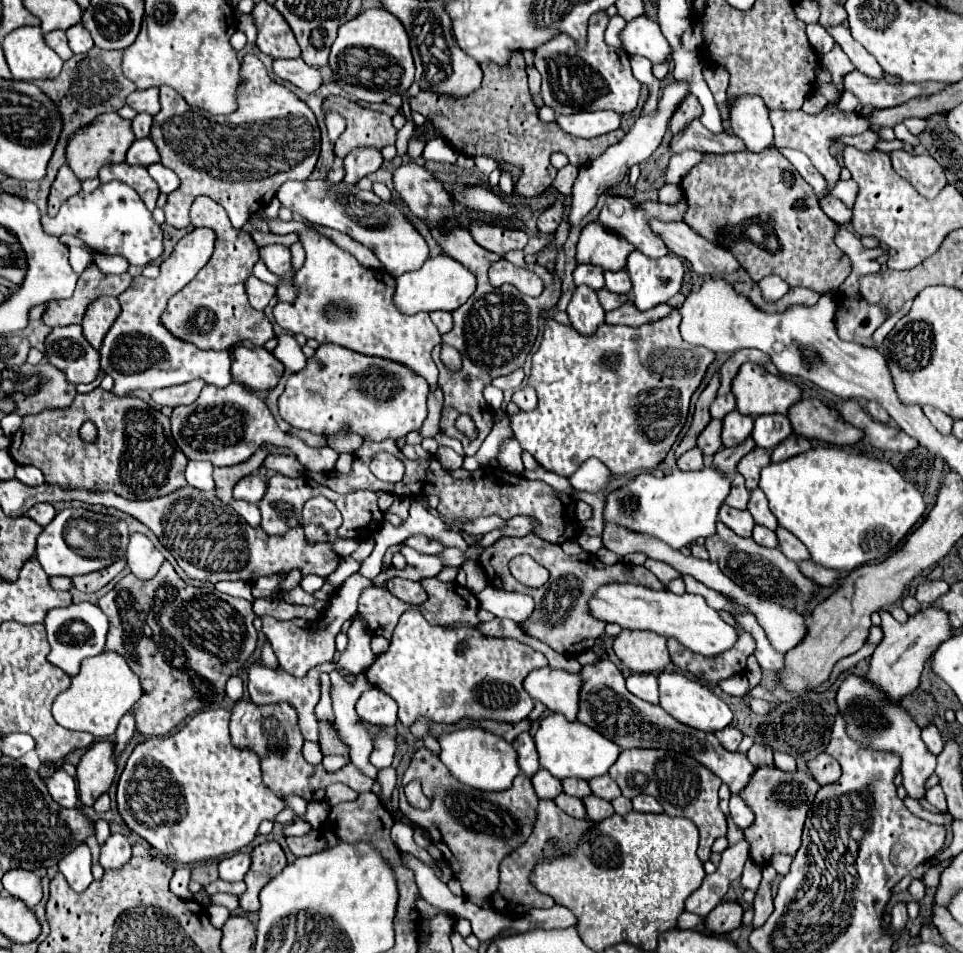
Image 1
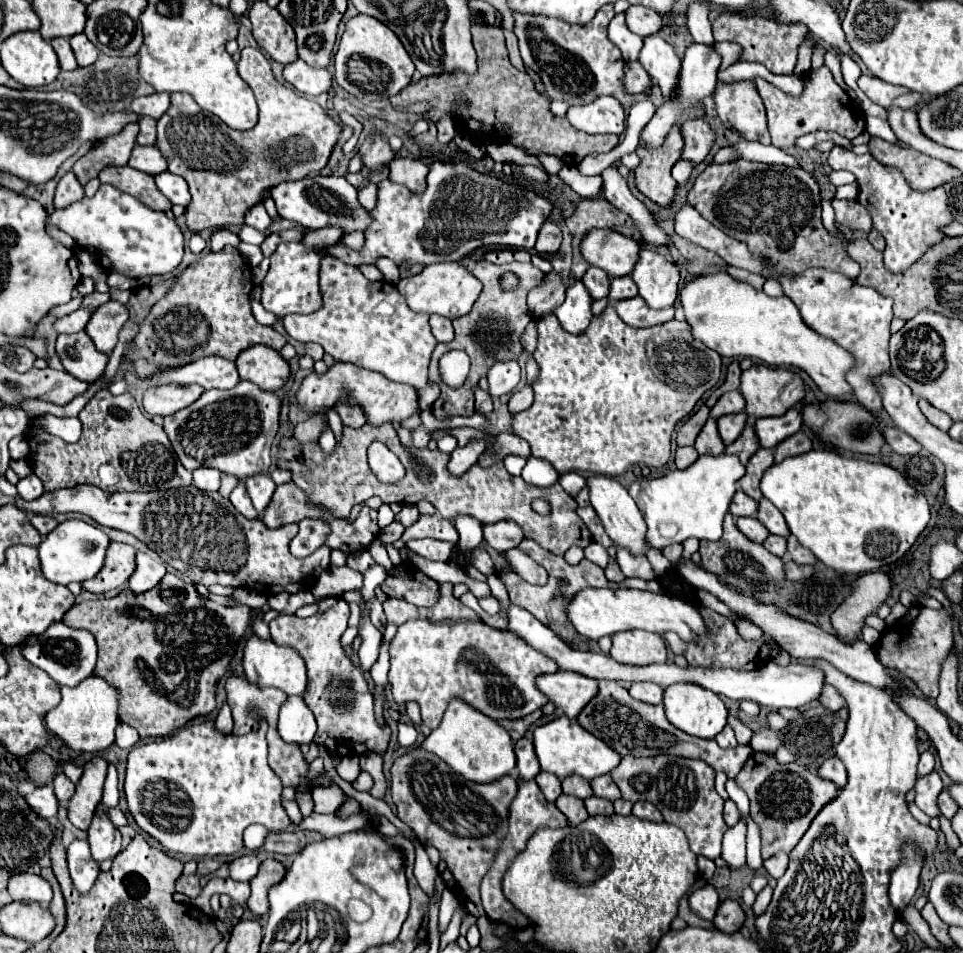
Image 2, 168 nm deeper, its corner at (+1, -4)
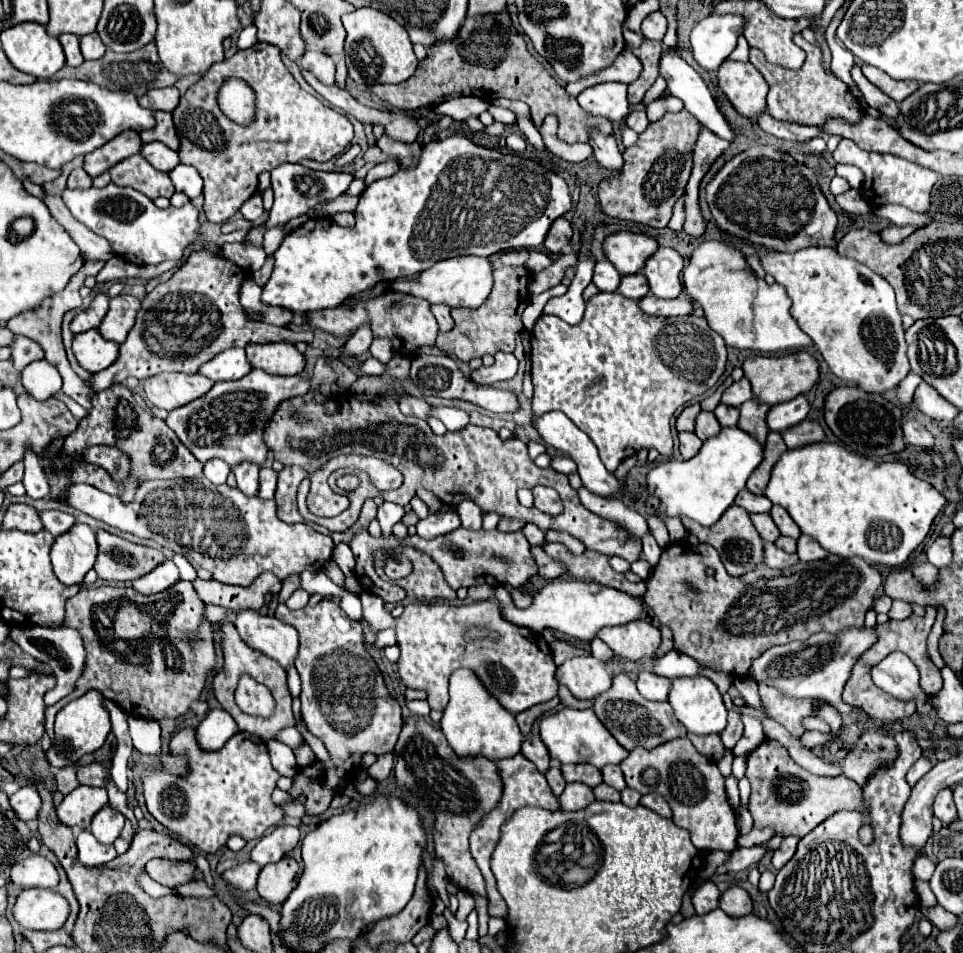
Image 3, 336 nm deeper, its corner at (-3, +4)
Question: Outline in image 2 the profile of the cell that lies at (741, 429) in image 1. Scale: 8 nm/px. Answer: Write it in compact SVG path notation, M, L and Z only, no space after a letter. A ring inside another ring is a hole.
M736 413L736 415L724 415L718 419L718 433L724 441L724 445L728 445L730 441L738 439L738 435L742 433L742 427L746 425L746 415L744 413Z

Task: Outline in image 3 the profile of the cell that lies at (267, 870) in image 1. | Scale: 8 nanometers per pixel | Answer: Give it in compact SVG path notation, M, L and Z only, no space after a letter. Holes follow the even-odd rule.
M282 857L278 863L262 867L256 891L264 901L280 905L296 887L298 877L300 877L300 865L290 857Z

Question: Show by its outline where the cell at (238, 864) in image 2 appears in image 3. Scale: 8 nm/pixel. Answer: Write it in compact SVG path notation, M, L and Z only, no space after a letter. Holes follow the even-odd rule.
M280 825L276 827L272 833L264 835L252 849L250 853L250 861L258 863L260 867L268 865L268 863L276 863L280 861L288 851L292 851L300 841L300 831L298 827L290 827L290 825Z

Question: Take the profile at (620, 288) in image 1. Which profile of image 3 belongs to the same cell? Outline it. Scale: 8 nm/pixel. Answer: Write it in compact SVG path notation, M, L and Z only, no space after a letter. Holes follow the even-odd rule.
M634 273L634 275L626 275L622 277L622 283L618 285L618 293L628 297L628 299L642 299L648 293L648 281L644 277L644 273Z

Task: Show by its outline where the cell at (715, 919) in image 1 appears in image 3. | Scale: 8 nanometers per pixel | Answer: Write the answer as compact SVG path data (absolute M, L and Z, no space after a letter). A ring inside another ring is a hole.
M734 885L730 889L726 889L720 897L720 909L724 913L728 913L730 917L744 917L744 915L750 915L752 913L752 899L750 895L746 893L746 889Z

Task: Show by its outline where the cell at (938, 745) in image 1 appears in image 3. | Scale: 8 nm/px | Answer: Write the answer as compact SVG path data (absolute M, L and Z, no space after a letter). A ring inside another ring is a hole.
M922 755L922 757L914 763L914 767L910 769L910 773L906 775L906 781L908 781L910 785L914 785L914 783L916 783L922 775L926 775L930 769L932 769L932 761L930 761L930 757Z

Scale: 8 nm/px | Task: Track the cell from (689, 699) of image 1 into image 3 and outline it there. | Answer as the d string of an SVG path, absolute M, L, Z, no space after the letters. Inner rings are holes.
M678 677L668 703L690 733L720 733L726 727L726 707L718 687L708 677Z

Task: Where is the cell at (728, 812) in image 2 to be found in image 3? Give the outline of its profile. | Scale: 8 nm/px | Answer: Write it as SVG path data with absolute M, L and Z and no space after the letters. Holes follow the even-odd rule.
M730 775L726 779L726 795L728 795L728 801L734 809L740 807L740 797L738 797L738 779L734 775Z

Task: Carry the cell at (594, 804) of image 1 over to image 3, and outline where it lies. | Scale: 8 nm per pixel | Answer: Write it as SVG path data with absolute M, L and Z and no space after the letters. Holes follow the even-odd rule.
M600 783L598 787L594 787L594 795L596 795L598 801L612 801L612 803L620 801L620 793L606 783Z

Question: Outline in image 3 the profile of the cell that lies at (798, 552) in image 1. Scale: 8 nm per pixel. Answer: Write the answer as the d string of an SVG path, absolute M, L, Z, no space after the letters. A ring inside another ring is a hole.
M808 535L798 537L798 557L800 561L818 561L824 559L828 553L818 545L818 541L810 539Z

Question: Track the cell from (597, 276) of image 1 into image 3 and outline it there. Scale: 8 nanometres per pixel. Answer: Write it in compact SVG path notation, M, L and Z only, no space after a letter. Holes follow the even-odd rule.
M598 261L594 267L594 279L592 283L600 289L600 291L616 291L618 283L620 283L620 273L616 271L616 267L610 261Z

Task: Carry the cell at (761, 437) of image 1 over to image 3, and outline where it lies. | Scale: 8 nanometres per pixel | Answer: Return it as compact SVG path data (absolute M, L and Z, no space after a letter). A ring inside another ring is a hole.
M798 395L798 397L792 399L792 401L786 401L786 403L782 403L782 405L770 407L768 417L766 417L766 423L768 423L770 431L782 433L782 431L786 431L788 427L798 425L800 421L804 421L806 415L808 415L808 411L810 411L808 399L806 399L804 395Z

